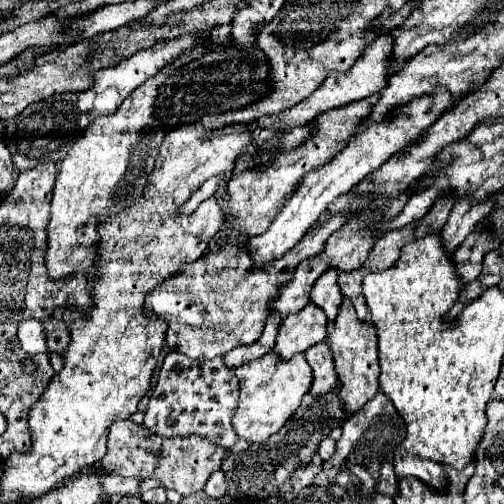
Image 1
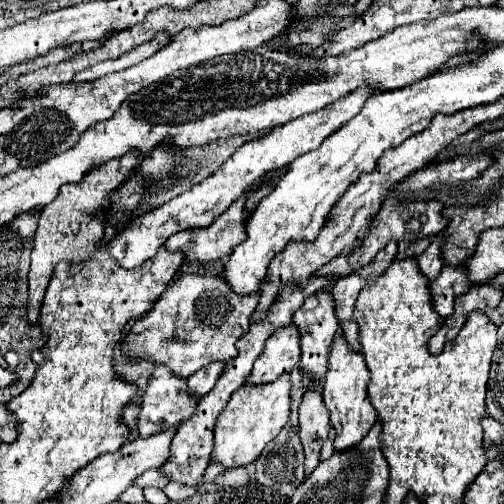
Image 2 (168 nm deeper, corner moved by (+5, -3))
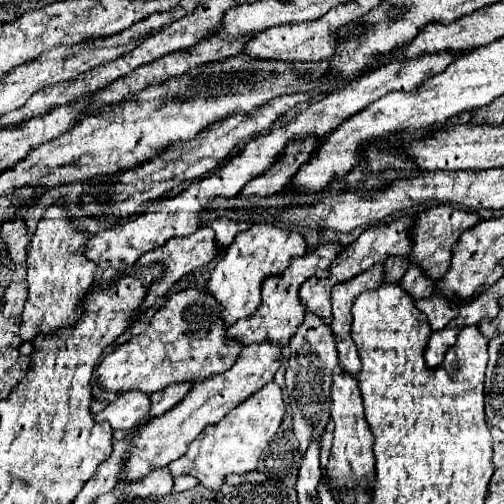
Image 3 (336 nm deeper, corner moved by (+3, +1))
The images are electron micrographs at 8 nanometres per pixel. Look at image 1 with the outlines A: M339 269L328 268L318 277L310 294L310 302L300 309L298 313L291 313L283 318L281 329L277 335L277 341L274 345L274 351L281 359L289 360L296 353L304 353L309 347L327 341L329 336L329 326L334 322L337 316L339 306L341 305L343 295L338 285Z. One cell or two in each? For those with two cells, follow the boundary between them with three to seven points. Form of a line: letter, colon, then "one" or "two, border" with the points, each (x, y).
A: two, border (311, 300), (323, 311), (330, 322)

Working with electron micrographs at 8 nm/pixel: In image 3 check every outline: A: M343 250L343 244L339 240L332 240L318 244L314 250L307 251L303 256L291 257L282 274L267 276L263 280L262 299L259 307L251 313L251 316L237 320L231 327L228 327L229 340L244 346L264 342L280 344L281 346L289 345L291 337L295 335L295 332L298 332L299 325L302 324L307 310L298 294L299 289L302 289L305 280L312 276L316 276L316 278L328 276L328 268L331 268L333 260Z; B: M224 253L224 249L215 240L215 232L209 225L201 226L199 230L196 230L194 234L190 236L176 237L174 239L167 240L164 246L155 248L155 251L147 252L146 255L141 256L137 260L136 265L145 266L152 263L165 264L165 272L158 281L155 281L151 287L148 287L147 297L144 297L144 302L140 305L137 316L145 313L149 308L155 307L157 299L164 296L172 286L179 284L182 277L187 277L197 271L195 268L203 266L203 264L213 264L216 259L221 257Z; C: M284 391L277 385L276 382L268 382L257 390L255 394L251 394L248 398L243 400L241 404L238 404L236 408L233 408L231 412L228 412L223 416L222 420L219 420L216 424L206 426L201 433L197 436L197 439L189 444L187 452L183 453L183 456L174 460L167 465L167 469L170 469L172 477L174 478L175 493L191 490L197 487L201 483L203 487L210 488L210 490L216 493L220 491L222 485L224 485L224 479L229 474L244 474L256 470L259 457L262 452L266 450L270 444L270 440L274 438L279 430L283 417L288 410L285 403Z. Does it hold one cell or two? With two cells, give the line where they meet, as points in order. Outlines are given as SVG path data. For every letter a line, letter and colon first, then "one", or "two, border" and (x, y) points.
A: one
B: one
C: two, border (174, 479), (178, 475), (189, 474), (193, 475), (200, 482)

